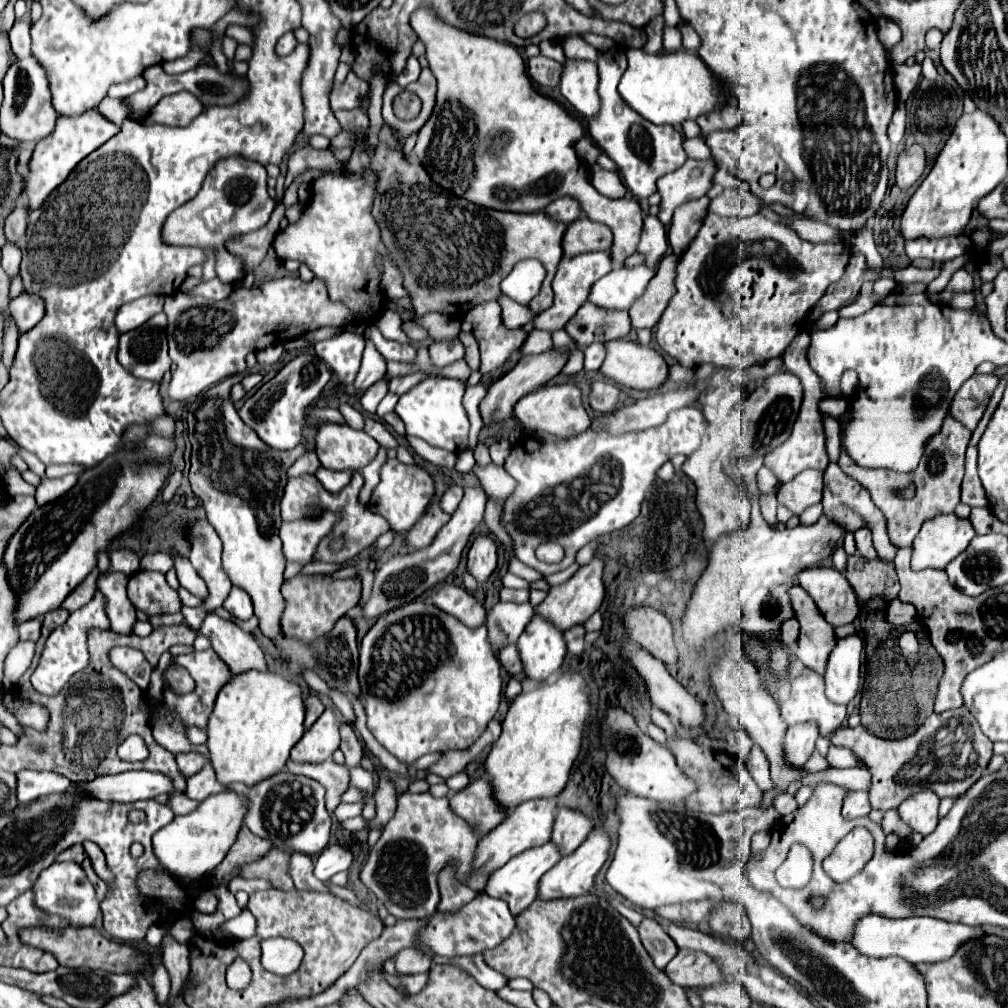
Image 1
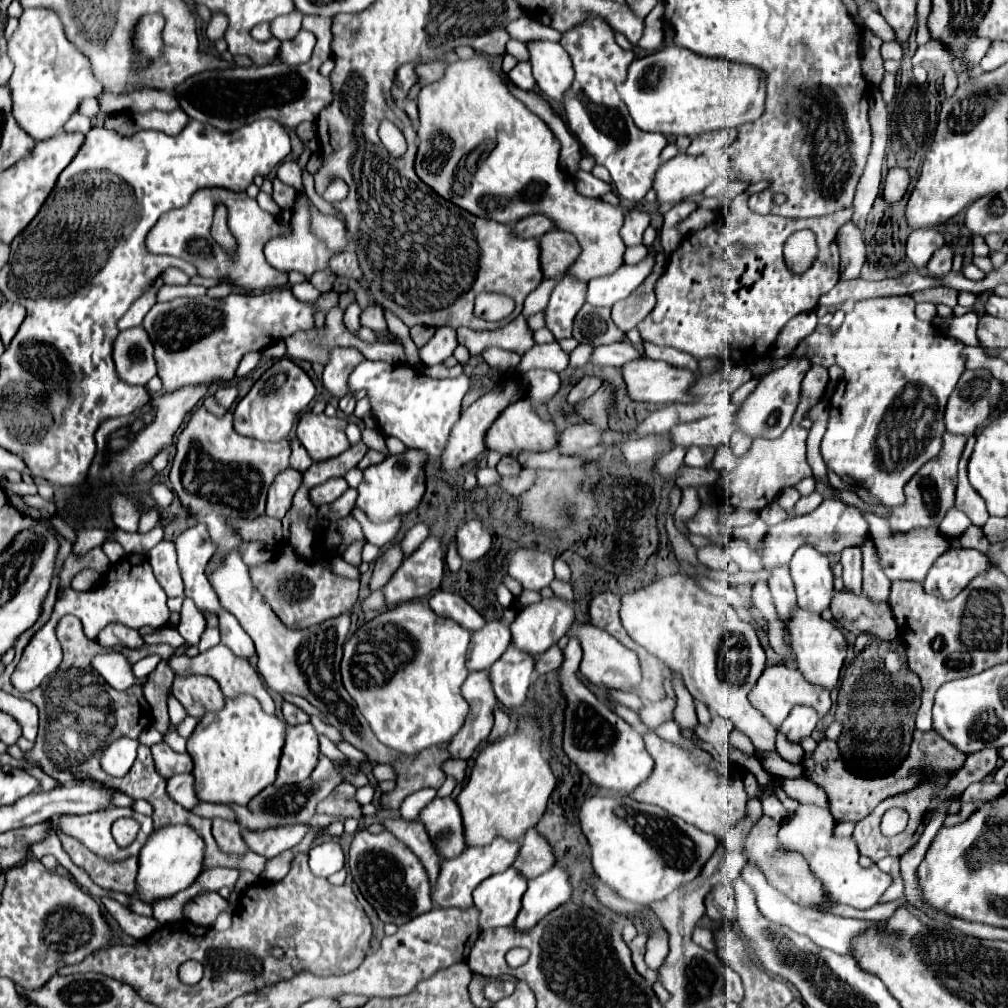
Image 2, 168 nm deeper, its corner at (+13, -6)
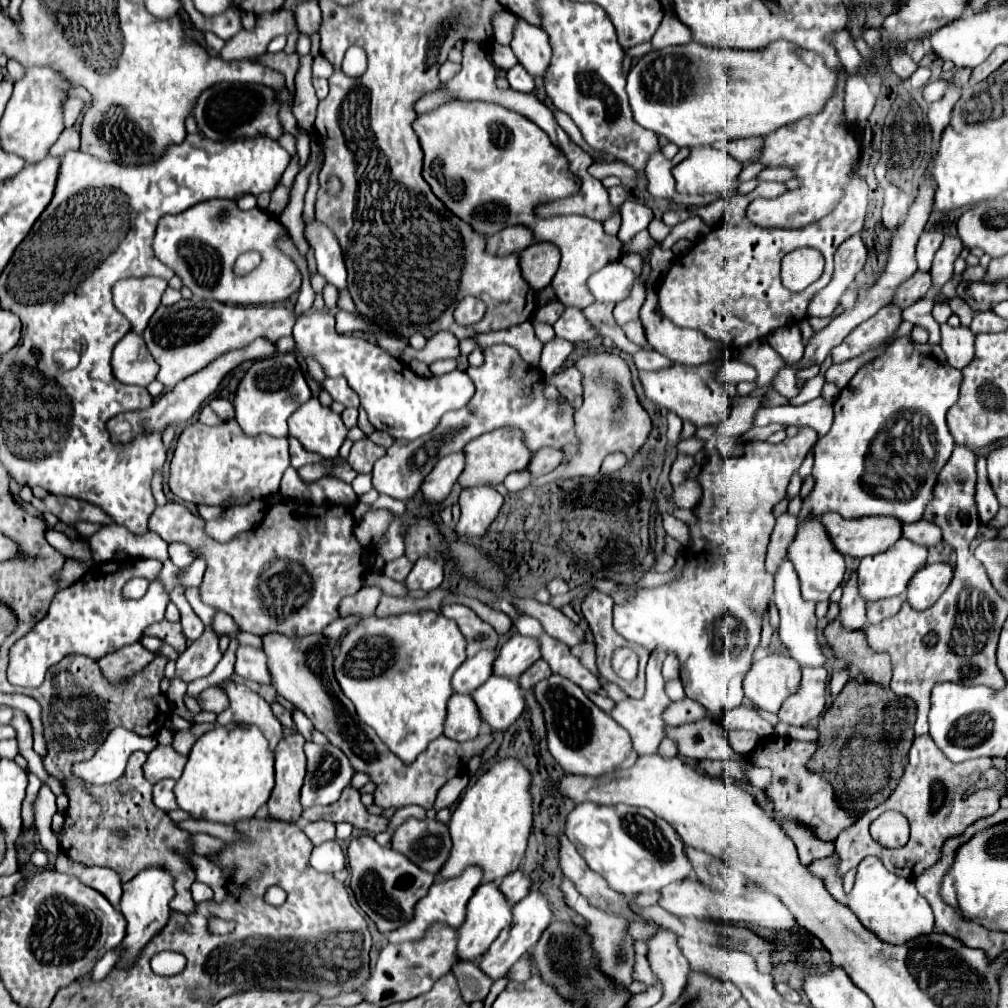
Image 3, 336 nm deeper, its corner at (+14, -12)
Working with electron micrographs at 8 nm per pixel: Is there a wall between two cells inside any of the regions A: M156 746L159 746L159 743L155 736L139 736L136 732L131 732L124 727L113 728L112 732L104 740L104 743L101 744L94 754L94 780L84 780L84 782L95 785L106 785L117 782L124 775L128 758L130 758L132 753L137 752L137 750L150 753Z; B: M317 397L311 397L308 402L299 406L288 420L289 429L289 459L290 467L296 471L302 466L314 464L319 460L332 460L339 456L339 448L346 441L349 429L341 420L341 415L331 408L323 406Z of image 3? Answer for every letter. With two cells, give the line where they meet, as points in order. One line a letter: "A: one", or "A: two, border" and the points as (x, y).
A: one
B: two, border (289, 436), (292, 435), (305, 449), (319, 454), (323, 458)

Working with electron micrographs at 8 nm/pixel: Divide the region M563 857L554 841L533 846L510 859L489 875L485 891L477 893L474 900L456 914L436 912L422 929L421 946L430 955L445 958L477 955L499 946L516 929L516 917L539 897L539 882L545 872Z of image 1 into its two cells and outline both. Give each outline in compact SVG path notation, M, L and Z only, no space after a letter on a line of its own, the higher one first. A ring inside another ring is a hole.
M554 841L546 842L540 846L533 846L528 850L518 854L518 856L510 859L505 866L501 866L489 875L485 892L488 896L498 898L507 902L510 912L513 916L521 914L525 908L528 908L532 901L539 897L539 882L545 872L549 872L550 868L563 857L561 848L554 844Z
M485 891L477 893L474 900L463 906L456 914L436 912L422 929L421 946L430 955L445 958L477 955L499 946L516 929L516 917L507 902L488 896Z

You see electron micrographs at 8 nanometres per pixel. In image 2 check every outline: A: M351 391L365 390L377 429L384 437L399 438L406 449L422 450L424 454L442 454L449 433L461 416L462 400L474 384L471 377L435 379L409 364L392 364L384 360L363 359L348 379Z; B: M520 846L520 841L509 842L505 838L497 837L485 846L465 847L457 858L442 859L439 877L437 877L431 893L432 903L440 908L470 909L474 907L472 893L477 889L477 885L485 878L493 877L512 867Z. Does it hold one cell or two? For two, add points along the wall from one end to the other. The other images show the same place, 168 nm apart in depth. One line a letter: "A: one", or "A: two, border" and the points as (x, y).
A: one
B: one

